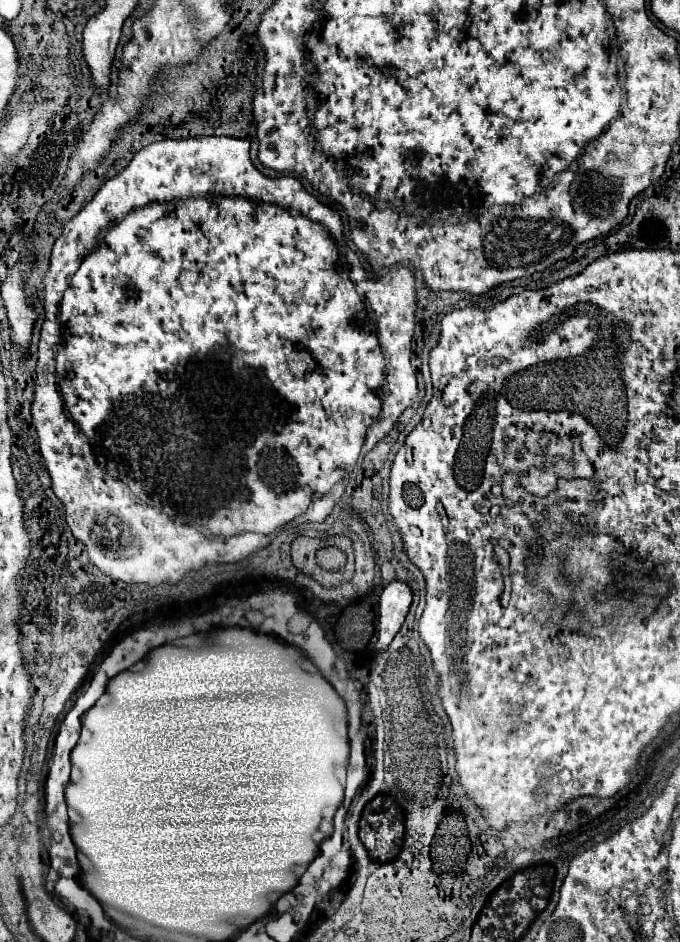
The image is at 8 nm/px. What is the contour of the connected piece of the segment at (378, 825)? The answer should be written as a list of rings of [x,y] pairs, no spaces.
[[[380,795],[366,803],[360,817],[360,839],[378,863],[388,863],[402,851],[404,811],[400,805],[392,805],[390,795]]]

